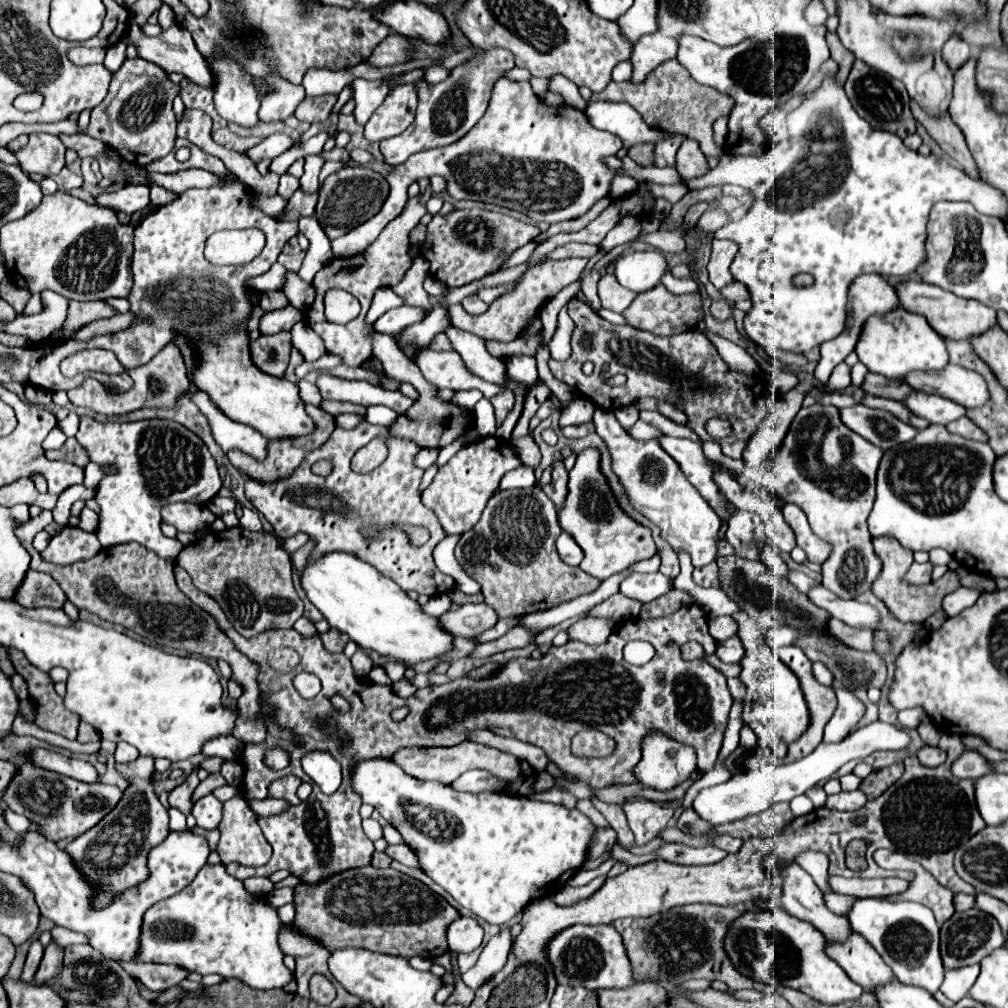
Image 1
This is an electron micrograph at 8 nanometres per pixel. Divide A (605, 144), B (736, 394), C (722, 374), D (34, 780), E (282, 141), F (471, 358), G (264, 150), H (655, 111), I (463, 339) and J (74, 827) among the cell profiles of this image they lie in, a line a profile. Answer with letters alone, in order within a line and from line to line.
A
B C
D J
E G
F I
H

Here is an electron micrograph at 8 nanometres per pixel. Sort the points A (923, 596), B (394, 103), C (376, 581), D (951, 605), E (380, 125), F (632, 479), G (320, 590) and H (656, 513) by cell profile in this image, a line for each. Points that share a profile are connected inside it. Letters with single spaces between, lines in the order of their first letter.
A
B E
C G
D
F H

